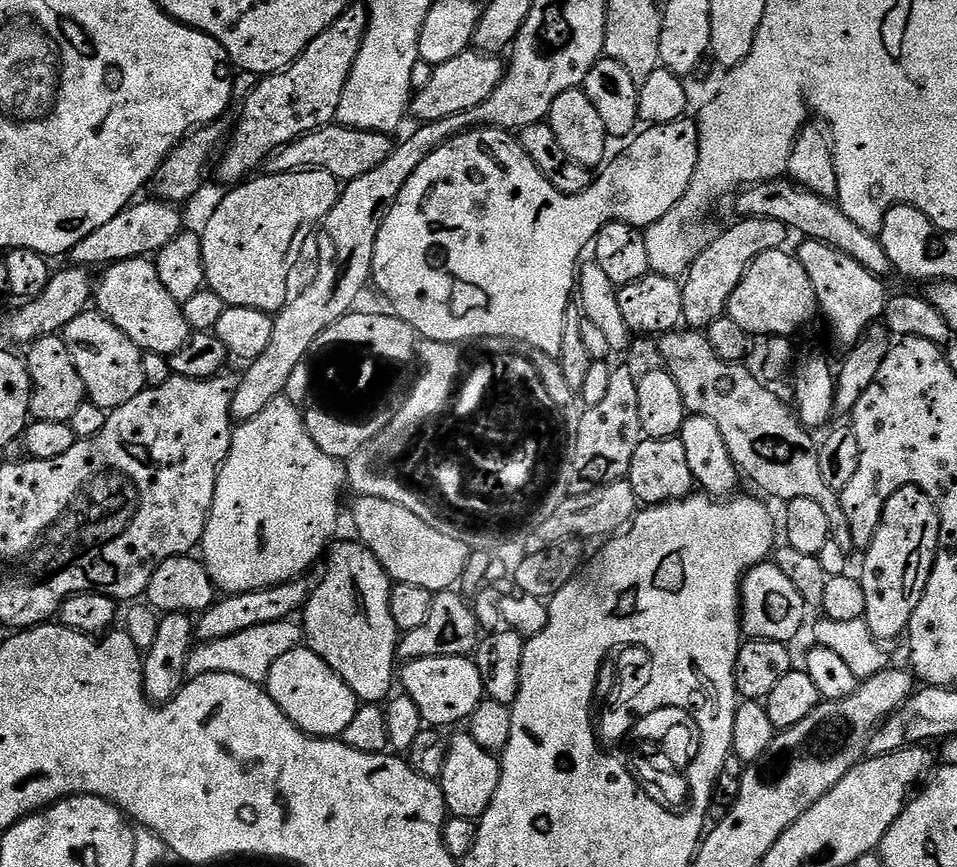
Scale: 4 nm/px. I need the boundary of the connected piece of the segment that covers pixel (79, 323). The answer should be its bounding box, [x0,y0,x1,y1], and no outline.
[62,310,144,410]

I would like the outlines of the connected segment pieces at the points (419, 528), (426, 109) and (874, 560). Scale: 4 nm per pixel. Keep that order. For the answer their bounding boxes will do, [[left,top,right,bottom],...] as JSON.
[[352,497,472,593],[410,50,505,122],[858,486,940,642]]

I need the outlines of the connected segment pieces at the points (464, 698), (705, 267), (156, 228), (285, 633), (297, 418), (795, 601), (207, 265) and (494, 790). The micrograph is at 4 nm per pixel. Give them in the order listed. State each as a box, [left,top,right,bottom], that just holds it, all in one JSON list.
[[398,656,486,730],[682,218,790,330],[71,201,183,270],[187,620,301,685],[202,396,346,594],[740,562,806,642],[200,170,342,314],[438,731,500,822]]

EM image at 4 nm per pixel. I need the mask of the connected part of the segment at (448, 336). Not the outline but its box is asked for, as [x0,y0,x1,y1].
[371,119,698,357]

